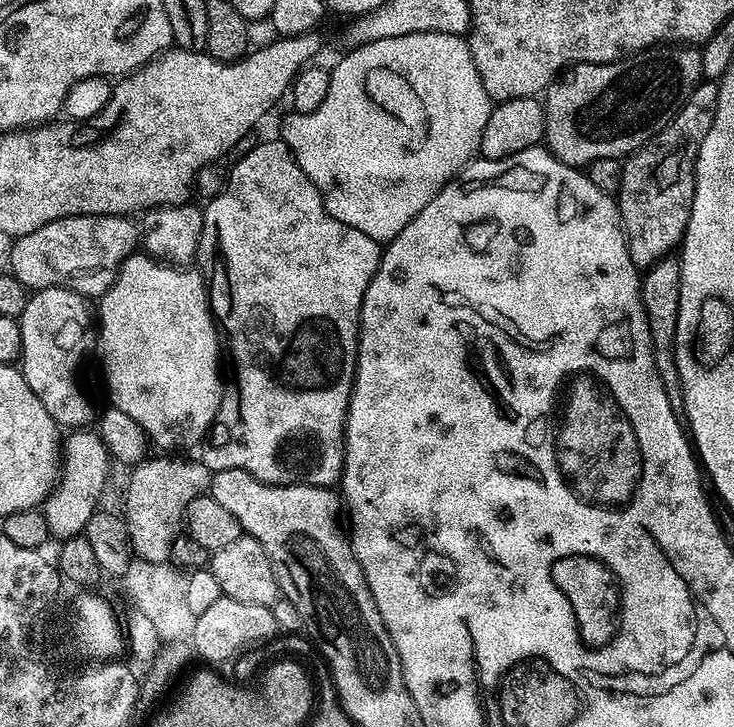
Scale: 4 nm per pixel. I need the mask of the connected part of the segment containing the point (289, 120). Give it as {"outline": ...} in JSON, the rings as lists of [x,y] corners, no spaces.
{"outline":[[[423,32],[422,34],[402,34],[402,38],[382,38],[378,42],[364,44],[360,48],[351,49],[331,69],[330,90],[326,93],[326,102],[318,106],[310,114],[288,114],[281,126],[279,135],[291,152],[296,156],[298,166],[318,186],[324,199],[326,210],[338,222],[346,222],[346,226],[354,226],[354,230],[362,230],[362,234],[370,234],[370,238],[387,242],[407,226],[428,203],[444,189],[445,184],[456,178],[467,164],[477,159],[482,142],[482,130],[486,126],[486,118],[490,118],[494,102],[486,94],[486,86],[482,86],[482,78],[474,66],[472,51],[464,36],[442,34],[441,32]]]}

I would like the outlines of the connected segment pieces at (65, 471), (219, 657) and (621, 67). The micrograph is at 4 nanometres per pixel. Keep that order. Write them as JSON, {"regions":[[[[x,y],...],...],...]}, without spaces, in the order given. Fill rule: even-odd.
{"regions":[[[[76,430],[62,444],[62,471],[56,481],[56,487],[44,501],[42,511],[46,518],[49,537],[63,542],[83,533],[86,522],[98,511],[96,504],[100,496],[100,487],[104,484],[104,475],[108,472],[110,457],[99,435],[92,430]]],[[[220,595],[218,602],[213,602],[207,610],[202,610],[202,614],[198,614],[195,618],[195,648],[201,661],[208,666],[216,666],[212,664],[220,664],[223,660],[231,661],[245,650],[260,646],[256,644],[262,643],[263,640],[271,641],[278,632],[271,608],[253,606],[251,602],[234,602],[234,598],[229,596]]],[[[657,46],[606,64],[578,63],[570,69],[570,77],[557,79],[545,91],[544,144],[557,159],[572,167],[586,168],[602,158],[624,160],[640,151],[657,136],[690,98],[699,84],[706,63],[696,46]]]]}

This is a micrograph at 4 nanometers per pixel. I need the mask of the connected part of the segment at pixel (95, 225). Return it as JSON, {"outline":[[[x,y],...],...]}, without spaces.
{"outline":[[[63,216],[34,234],[15,237],[12,253],[8,256],[11,275],[28,290],[69,288],[85,298],[99,298],[116,280],[124,259],[138,248],[138,232],[127,216]]]}

